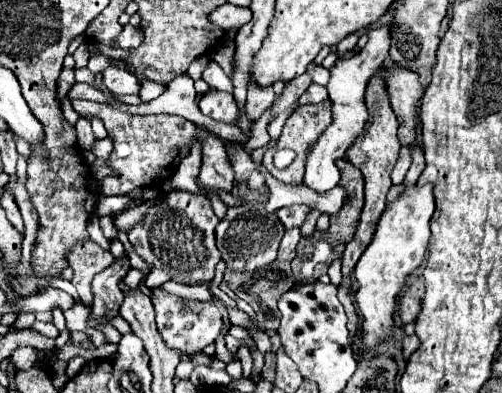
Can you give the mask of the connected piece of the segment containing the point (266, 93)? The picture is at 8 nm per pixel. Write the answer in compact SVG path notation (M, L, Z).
M249 85L249 93L247 93L247 101L245 101L245 115L249 117L251 123L255 123L271 105L273 105L275 93L271 87L257 87L257 85Z

